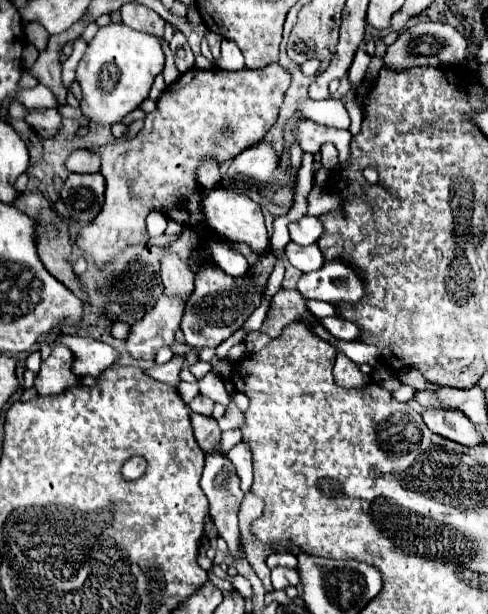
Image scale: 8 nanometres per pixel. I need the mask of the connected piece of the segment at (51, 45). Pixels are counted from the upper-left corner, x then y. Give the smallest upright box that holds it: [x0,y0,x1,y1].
[30,36,66,106]

